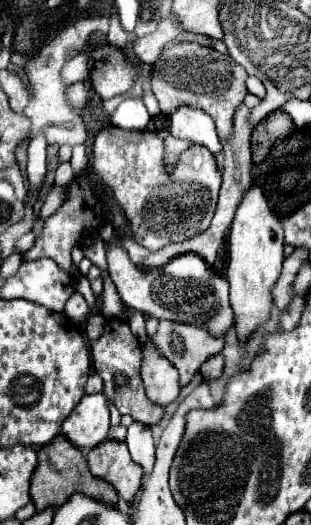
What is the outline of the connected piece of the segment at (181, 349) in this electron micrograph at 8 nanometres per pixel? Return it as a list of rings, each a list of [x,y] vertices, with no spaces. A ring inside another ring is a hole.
[[[160,322],[156,336],[150,340],[180,372],[180,386],[188,384],[200,370],[202,362],[218,354],[224,338],[214,338],[206,330],[178,322]]]

